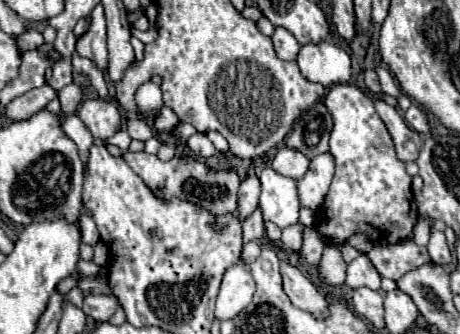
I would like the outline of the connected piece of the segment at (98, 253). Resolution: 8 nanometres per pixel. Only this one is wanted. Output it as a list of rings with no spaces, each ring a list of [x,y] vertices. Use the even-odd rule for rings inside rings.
[[[100,241],[95,246],[93,246],[93,249],[93,261],[101,267],[107,266],[110,262],[110,251],[108,246]]]

